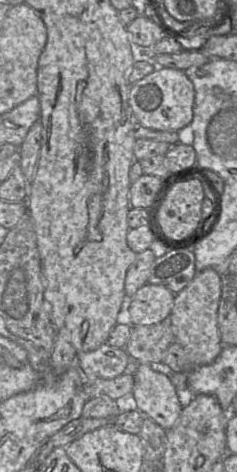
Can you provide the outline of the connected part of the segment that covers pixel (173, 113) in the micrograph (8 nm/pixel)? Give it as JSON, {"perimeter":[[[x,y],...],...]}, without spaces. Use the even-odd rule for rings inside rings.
{"perimeter":[[[156,67],[156,69],[130,86],[129,104],[133,113],[141,124],[152,130],[179,131],[189,125],[193,119],[193,105],[195,90],[193,83],[185,74],[184,70]]]}

